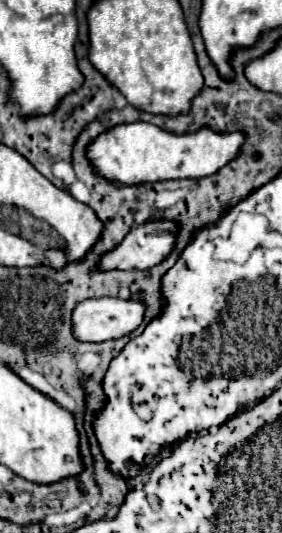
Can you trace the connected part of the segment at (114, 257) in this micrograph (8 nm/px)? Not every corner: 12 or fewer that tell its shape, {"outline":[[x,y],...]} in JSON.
{"outline":[[176,220],[132,228],[100,268],[148,270],[170,256]]}

